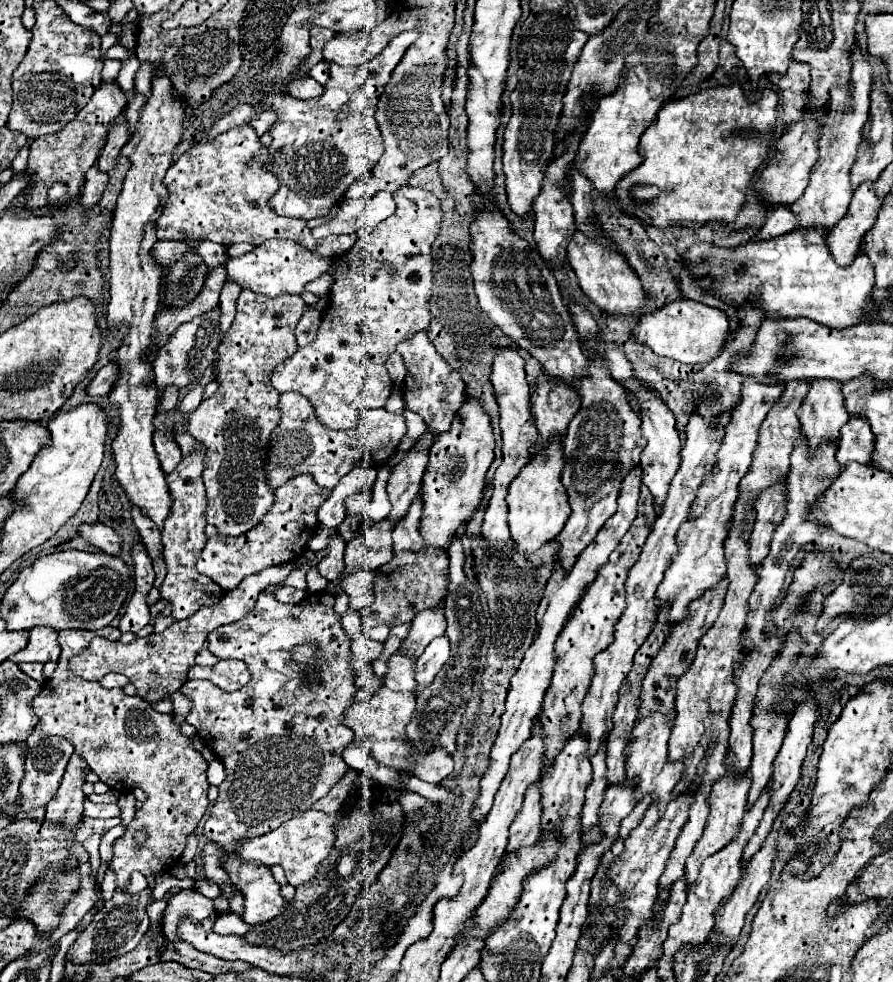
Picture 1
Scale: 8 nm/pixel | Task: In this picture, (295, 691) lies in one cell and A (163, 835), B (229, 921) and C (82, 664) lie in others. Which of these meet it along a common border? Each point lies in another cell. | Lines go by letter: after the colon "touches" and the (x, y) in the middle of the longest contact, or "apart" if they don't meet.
A: touches (205, 816)
B: touches (245, 922)
C: touches (233, 622)

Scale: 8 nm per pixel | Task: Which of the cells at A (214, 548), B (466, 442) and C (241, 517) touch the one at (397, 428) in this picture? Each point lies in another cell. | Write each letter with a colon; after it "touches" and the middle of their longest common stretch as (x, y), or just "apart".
A: touches (304, 474)
B: apart
C: touches (268, 443)

